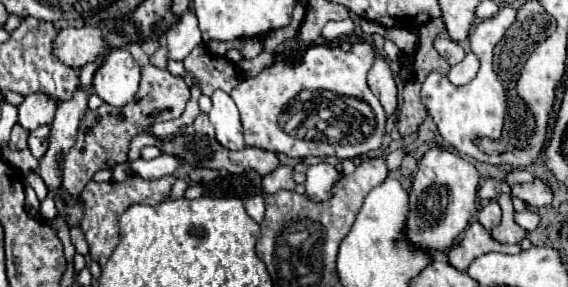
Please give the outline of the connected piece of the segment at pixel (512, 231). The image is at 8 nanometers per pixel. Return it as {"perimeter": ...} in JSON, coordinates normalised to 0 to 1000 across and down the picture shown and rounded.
{"perimeter":[[[877,676],[873,704],[884,732],[884,774],[880,787],[863,801],[863,822],[877,836],[880,850],[915,850],[915,836],[926,822],[926,808],[905,774],[905,721],[901,690],[894,676]]]}

